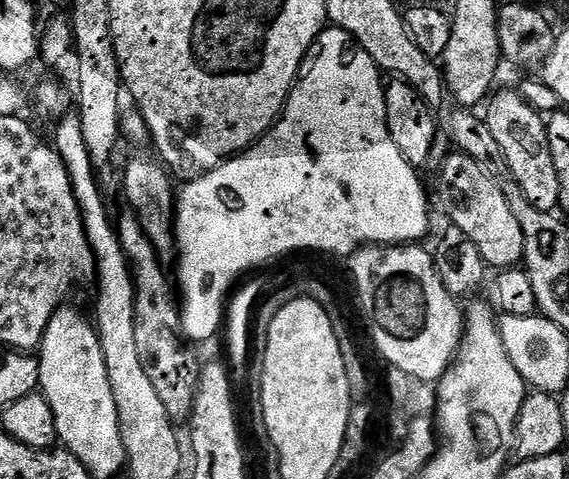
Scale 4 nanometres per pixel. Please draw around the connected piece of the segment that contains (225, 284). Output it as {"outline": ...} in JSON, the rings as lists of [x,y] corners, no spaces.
{"outline":[[[335,26],[325,27],[324,31],[320,33],[320,36],[312,45],[308,51],[307,56],[304,58],[304,63],[300,65],[300,74],[296,77],[295,84],[292,85],[292,92],[288,95],[288,101],[284,104],[284,110],[280,114],[279,120],[273,124],[272,128],[256,141],[251,148],[247,148],[245,152],[240,152],[237,156],[232,156],[223,164],[219,164],[214,170],[210,170],[204,176],[197,176],[196,179],[187,181],[183,185],[184,189],[179,189],[176,192],[176,222],[174,225],[174,248],[178,253],[180,252],[180,284],[178,280],[178,307],[180,310],[180,327],[183,335],[187,337],[189,341],[192,340],[208,340],[216,331],[221,331],[222,325],[226,320],[226,301],[229,299],[230,293],[245,279],[243,278],[247,272],[252,272],[255,268],[260,268],[263,264],[268,264],[271,260],[276,260],[279,256],[288,256],[291,252],[329,252],[332,256],[341,256],[341,258],[347,258],[352,255],[353,252],[363,248],[365,246],[383,246],[385,244],[415,244],[423,241],[423,236],[428,232],[428,200],[430,204],[430,196],[424,193],[424,184],[420,181],[421,173],[414,167],[410,166],[410,162],[406,162],[406,158],[402,158],[402,153],[398,151],[398,146],[394,146],[394,138],[390,138],[390,130],[386,126],[386,102],[384,101],[384,89],[386,87],[385,81],[382,79],[382,73],[379,68],[376,67],[374,58],[370,58],[370,54],[366,54],[366,50],[362,50],[362,46],[355,38],[350,34],[346,34],[346,30],[337,28]]]}

